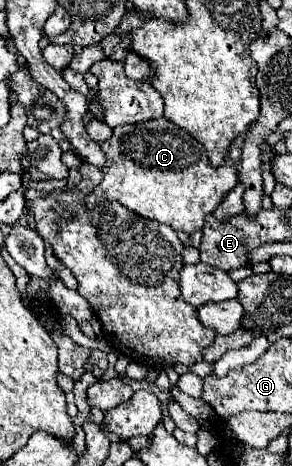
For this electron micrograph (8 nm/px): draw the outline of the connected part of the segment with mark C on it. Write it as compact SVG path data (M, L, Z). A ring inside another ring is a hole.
M165 117L119 125L101 149L105 153L105 165L101 169L103 181L86 196L86 205L96 206L100 197L119 201L133 213L165 223L187 235L203 229L205 215L213 213L223 195L237 185L233 165L225 163L213 169L203 145L189 133L181 135L177 125Z

